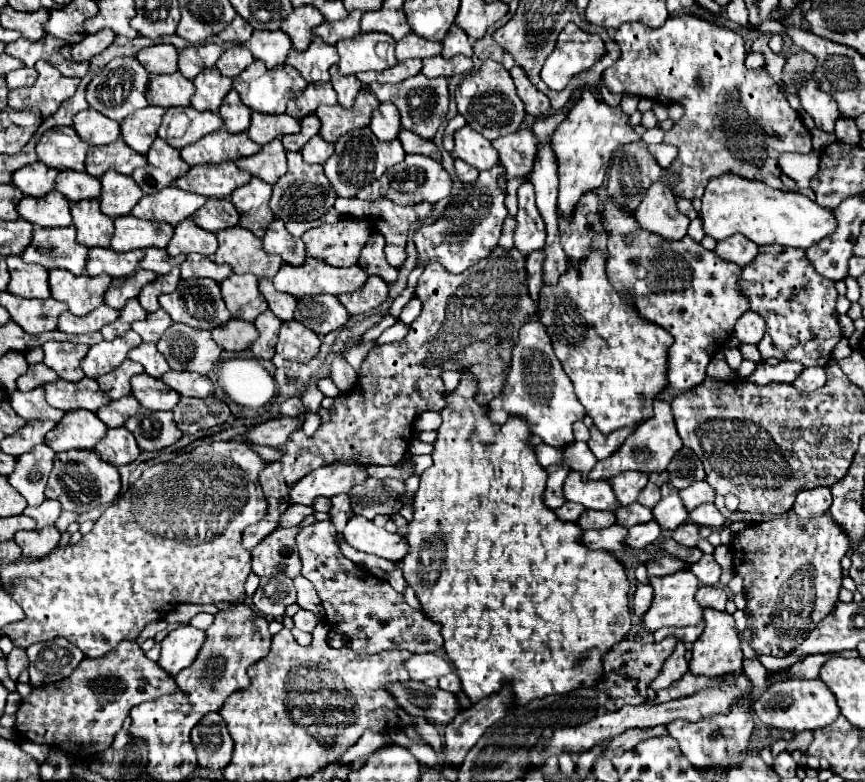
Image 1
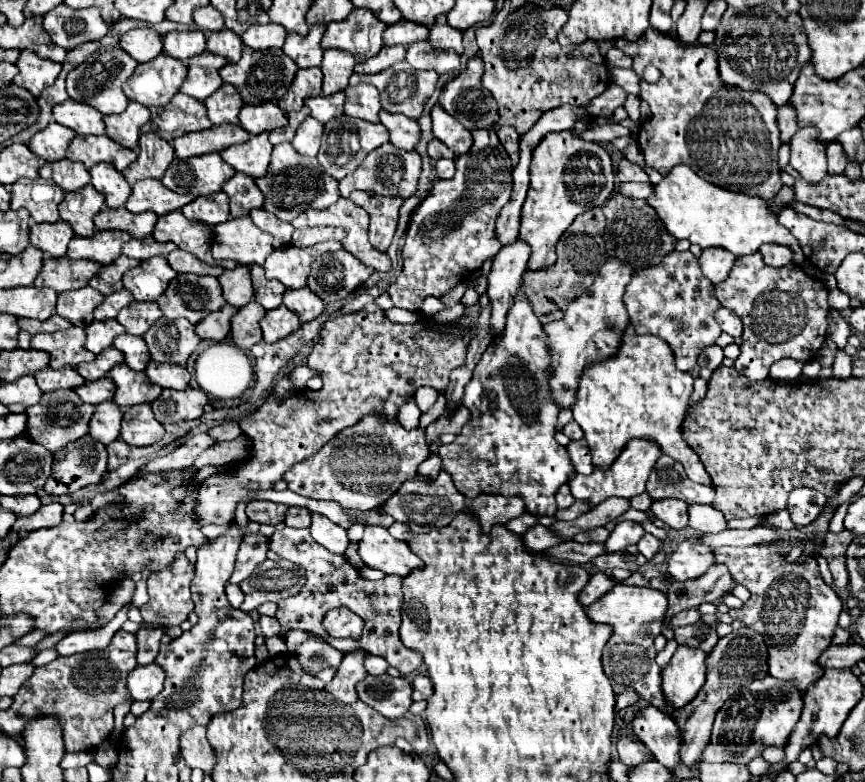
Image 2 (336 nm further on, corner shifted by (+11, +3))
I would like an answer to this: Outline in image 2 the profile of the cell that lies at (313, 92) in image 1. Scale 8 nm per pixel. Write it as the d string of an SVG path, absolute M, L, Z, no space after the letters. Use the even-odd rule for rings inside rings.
M305 68L299 70L295 80L291 82L287 94L279 100L279 108L289 114L293 110L301 110L305 98L319 96L321 94L321 82L323 82L323 72L321 68Z

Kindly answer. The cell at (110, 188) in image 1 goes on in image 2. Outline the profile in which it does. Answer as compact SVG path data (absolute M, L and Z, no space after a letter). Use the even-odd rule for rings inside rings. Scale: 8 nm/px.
M101 162L99 166L93 166L89 174L91 174L91 184L95 186L95 190L99 190L105 196L105 204L109 208L125 206L131 194L131 186L123 178L123 174L115 170L115 166L107 166L105 162Z

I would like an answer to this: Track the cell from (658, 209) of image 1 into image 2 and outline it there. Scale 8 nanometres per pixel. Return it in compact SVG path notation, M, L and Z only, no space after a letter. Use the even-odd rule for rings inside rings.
M615 258L607 260L599 270L593 286L587 294L581 294L571 306L561 322L549 322L543 326L547 334L547 350L551 354L551 394L555 404L563 410L569 410L575 404L575 390L579 386L579 378L583 370L595 362L603 362L605 358L615 356L619 350L619 342L623 340L623 330L629 324L629 316L623 304L625 286L631 280L631 266L617 262Z

